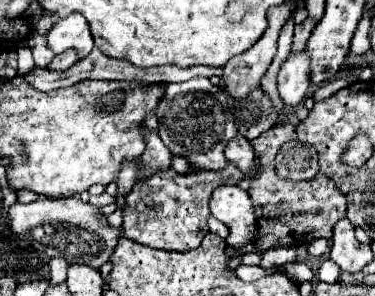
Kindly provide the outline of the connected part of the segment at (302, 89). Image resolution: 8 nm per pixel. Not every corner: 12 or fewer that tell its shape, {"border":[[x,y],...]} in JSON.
{"border":[[291,52],[277,80],[281,100],[295,108],[307,96],[309,54]]}

